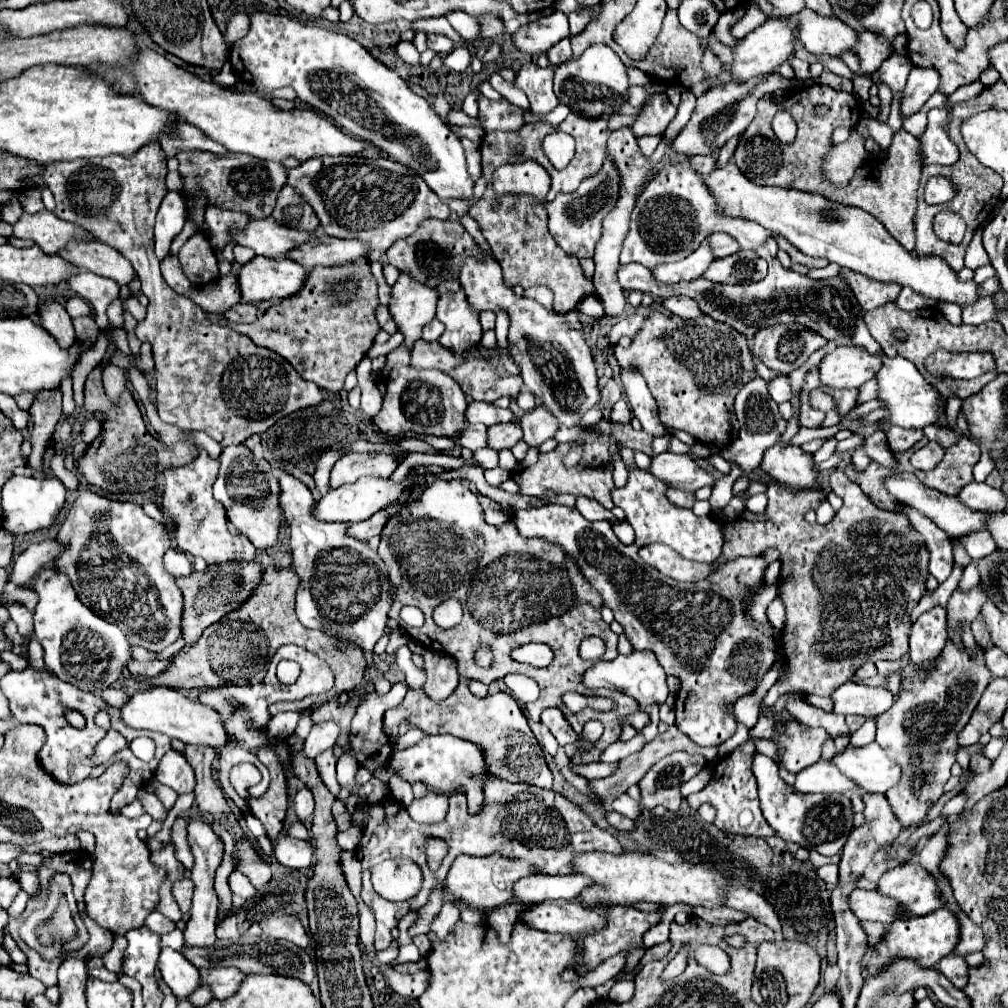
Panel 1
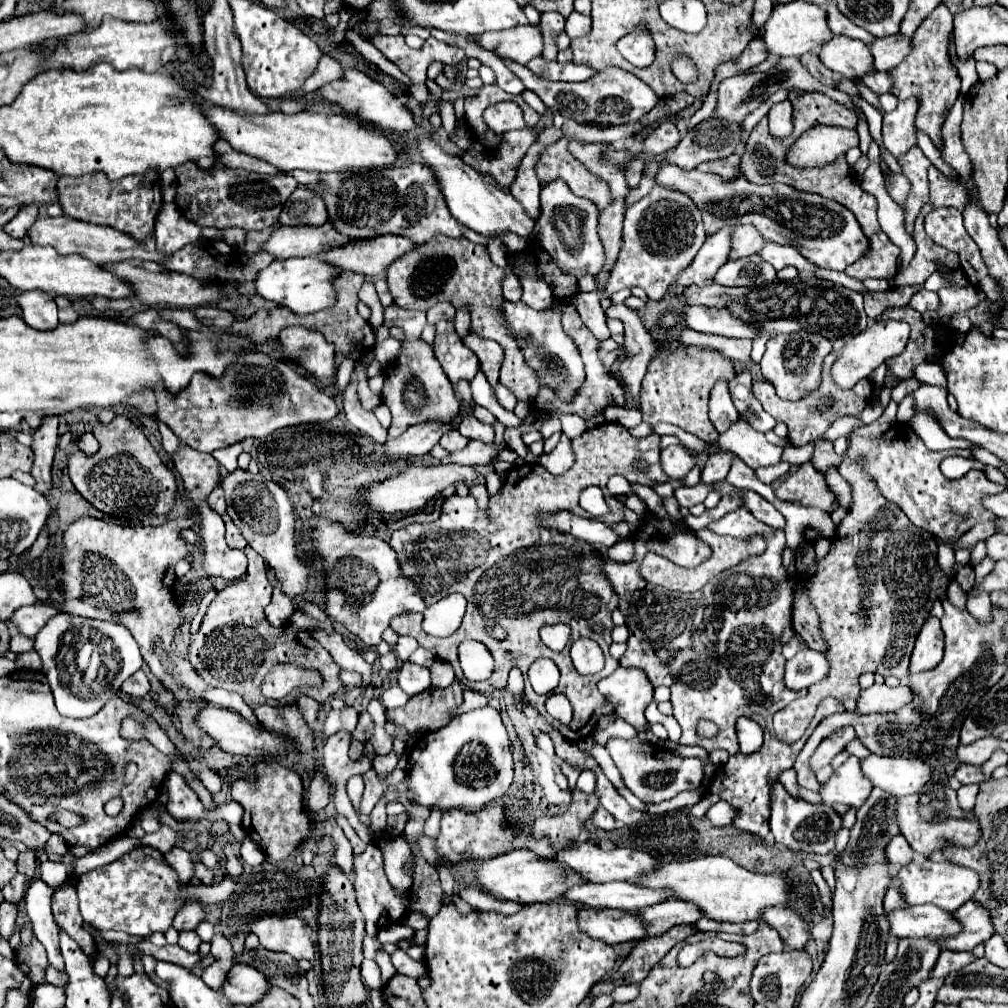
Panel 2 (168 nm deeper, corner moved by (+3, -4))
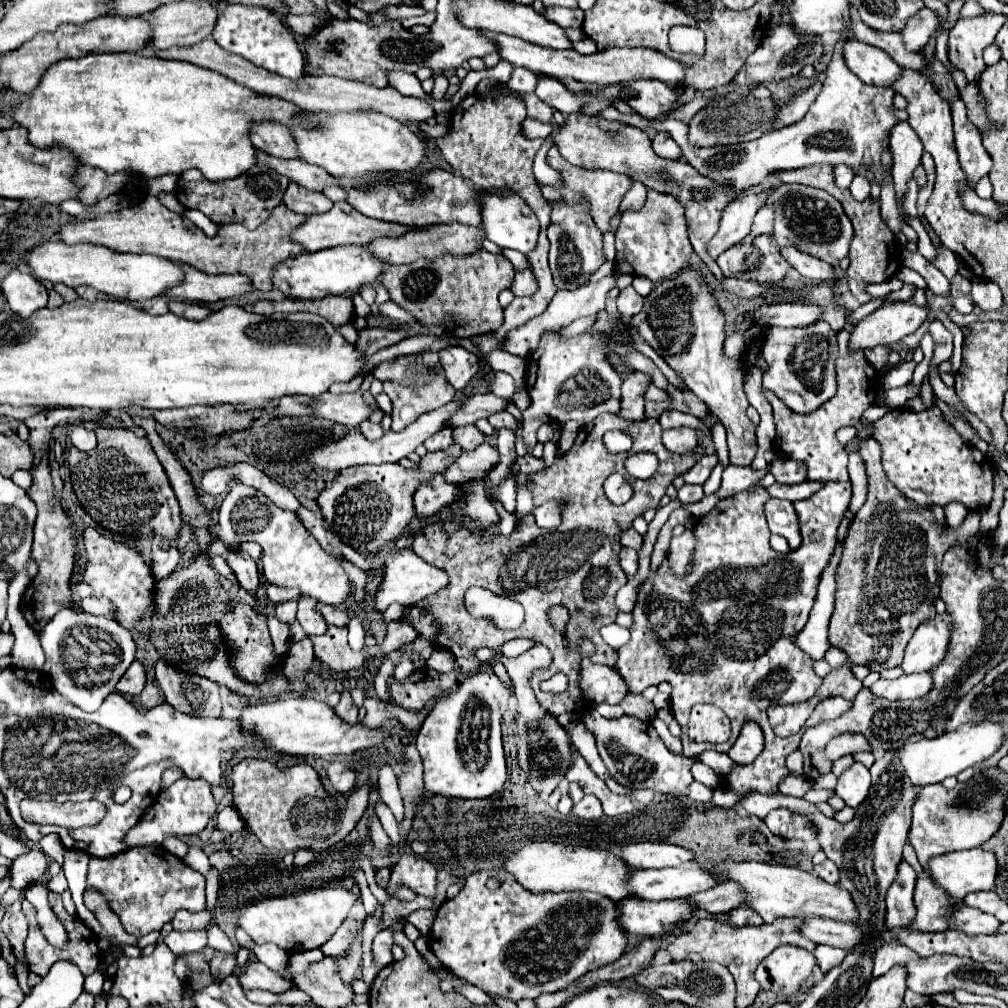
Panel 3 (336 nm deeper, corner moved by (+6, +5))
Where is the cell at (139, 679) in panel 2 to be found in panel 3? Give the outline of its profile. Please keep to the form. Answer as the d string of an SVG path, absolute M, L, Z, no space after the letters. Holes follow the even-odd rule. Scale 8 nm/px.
M134 660L130 664L130 668L124 672L124 676L120 678L120 682L116 684L116 690L120 694L128 694L128 696L138 696L142 690L144 690L144 684L146 684L146 672L144 672L144 666Z

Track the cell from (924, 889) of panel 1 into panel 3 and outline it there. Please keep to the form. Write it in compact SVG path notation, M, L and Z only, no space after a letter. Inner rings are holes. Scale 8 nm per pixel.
M960 850L934 856L930 860L930 872L936 886L944 888L956 900L962 900L970 892L994 888L998 860L994 860L994 852L990 850Z

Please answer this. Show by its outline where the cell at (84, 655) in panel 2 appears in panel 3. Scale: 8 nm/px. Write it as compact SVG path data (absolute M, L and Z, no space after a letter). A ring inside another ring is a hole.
M58 612L38 636L46 656L44 672L50 676L52 686L86 712L98 710L102 700L114 692L118 680L134 662L136 654L136 644L126 628L114 620L86 612Z

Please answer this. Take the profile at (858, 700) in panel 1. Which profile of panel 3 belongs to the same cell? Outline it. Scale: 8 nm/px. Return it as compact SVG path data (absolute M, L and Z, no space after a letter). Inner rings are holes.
M922 672L922 674L900 676L896 680L880 678L870 690L886 700L910 700L926 696L926 692L930 692L932 686L934 686L932 676L928 672Z

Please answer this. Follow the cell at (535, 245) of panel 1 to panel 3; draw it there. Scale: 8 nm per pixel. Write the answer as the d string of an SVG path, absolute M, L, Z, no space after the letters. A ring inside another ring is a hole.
M552 146L548 150L546 161L554 170L560 172L564 185L561 189L539 186L543 197L551 204L554 201L564 200L567 203L578 202L580 200L588 200L590 202L590 216L594 220L594 224L598 226L600 232L610 232L610 218L618 212L620 200L624 198L624 194L630 190L632 180L624 174L616 174L616 172L608 172L608 170L582 170L578 166L572 166L566 158L560 156L558 148Z

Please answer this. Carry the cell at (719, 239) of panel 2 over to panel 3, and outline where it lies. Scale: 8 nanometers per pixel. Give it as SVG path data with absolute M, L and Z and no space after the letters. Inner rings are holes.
M762 188L760 192L750 192L742 198L732 200L724 208L722 220L720 220L720 230L708 242L708 254L712 258L718 258L724 250L738 244L744 236L750 234L754 214L766 204L768 196L770 196L770 188Z

